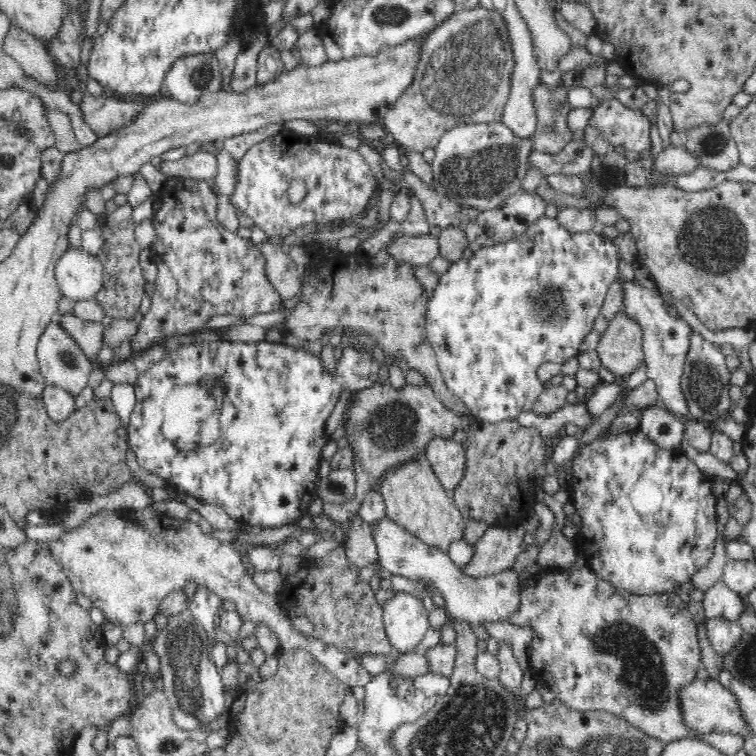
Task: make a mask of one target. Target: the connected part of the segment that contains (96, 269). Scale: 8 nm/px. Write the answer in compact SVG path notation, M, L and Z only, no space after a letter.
M70 247L57 260L55 273L61 296L75 301L94 299L102 288L102 263L83 247Z

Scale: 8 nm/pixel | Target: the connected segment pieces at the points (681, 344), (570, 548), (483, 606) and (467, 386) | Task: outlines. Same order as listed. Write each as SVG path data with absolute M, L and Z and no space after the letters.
M634 279L621 282L624 293L624 309L628 315L636 317L641 325L643 335L643 361L646 363L646 373L657 387L659 405L682 419L689 419L688 403L682 392L682 376L684 376L685 361L690 349L692 327L682 317L674 317L668 313L658 293L645 289Z
M554 522L548 542L541 546L537 557L537 564L545 567L568 568L575 566L579 552L573 541L570 541Z
M386 516L377 522L376 528L372 526L371 529L377 546L378 561L382 568L386 568L393 575L405 576L418 585L420 582L432 583L444 597L448 618L442 626L432 624L426 630L424 640L416 646L414 652L423 654L428 647L432 648L440 643L441 628L452 624L454 620L464 620L472 625L494 624L499 621L508 621L508 617L515 612L518 605L519 579L513 567L506 568L498 574L490 574L490 576L480 578L468 576L459 569L447 552L426 544L398 526L398 523L391 522Z
M545 215L538 217L512 241L482 247L473 252L469 259L462 258L452 263L449 269L439 276L438 284L432 292L432 297L428 299L425 312L427 341L434 350L444 384L462 400L464 407L471 413L471 418L475 420L494 424L517 419L522 412L531 411L537 397L544 389L537 377L538 369L547 362L563 365L571 358L577 358L582 341L592 332L596 317L601 313L608 286L618 278L618 275L618 249L612 240L600 235L596 230L581 233L568 232L556 218L548 218Z

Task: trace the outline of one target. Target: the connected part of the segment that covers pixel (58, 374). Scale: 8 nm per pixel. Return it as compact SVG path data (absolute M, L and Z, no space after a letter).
M57 319L52 320L46 326L39 338L37 360L39 361L39 370L44 378L45 385L58 386L72 394L74 398L88 385L91 370L96 365L86 357L78 342L74 341L74 338L66 333L66 330L61 327Z

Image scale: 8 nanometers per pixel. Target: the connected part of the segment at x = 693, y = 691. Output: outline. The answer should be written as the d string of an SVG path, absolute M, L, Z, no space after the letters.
M694 679L689 685L680 690L680 703L684 709L684 717L686 723L702 733L708 732L725 732L734 735L742 735L747 739L752 734L752 729L749 728L748 721L744 717L744 711L740 707L738 696L718 681L712 679L701 681Z

